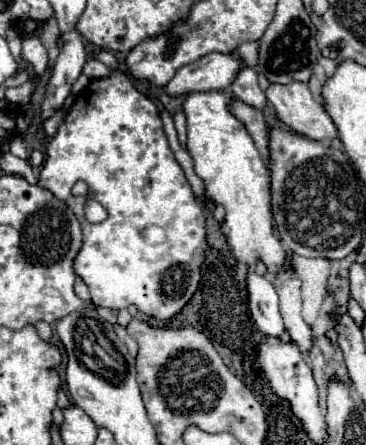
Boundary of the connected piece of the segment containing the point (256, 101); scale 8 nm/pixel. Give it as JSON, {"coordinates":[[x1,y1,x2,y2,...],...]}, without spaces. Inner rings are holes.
{"coordinates":[[242,68,236,80,230,84,230,90,236,98,240,98,242,102,254,108,264,108,266,104,266,96,258,86,258,74,254,68]]}

